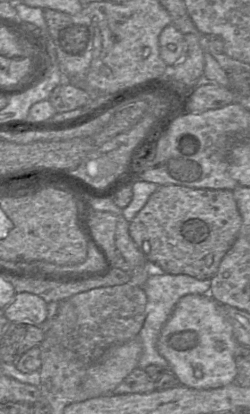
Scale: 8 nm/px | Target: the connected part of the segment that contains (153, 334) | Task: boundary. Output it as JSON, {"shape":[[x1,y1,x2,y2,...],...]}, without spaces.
{"shape":[[159,269,158,274,149,276,143,285,143,290,147,296,146,318,143,327,138,334,142,343,142,354,138,362,138,368,145,369,149,365,161,367,164,371,171,371,168,361,159,353,157,343,162,329,170,318,174,307,178,301,185,295,209,295,211,289,211,280,196,279,184,274,169,274]]}

